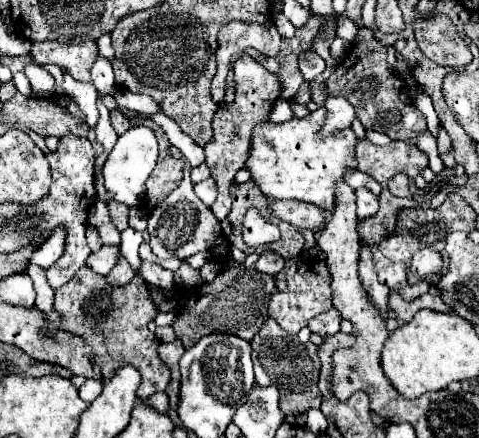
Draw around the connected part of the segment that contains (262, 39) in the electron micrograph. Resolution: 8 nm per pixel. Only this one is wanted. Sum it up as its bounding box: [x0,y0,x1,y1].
[212,21,282,103]

